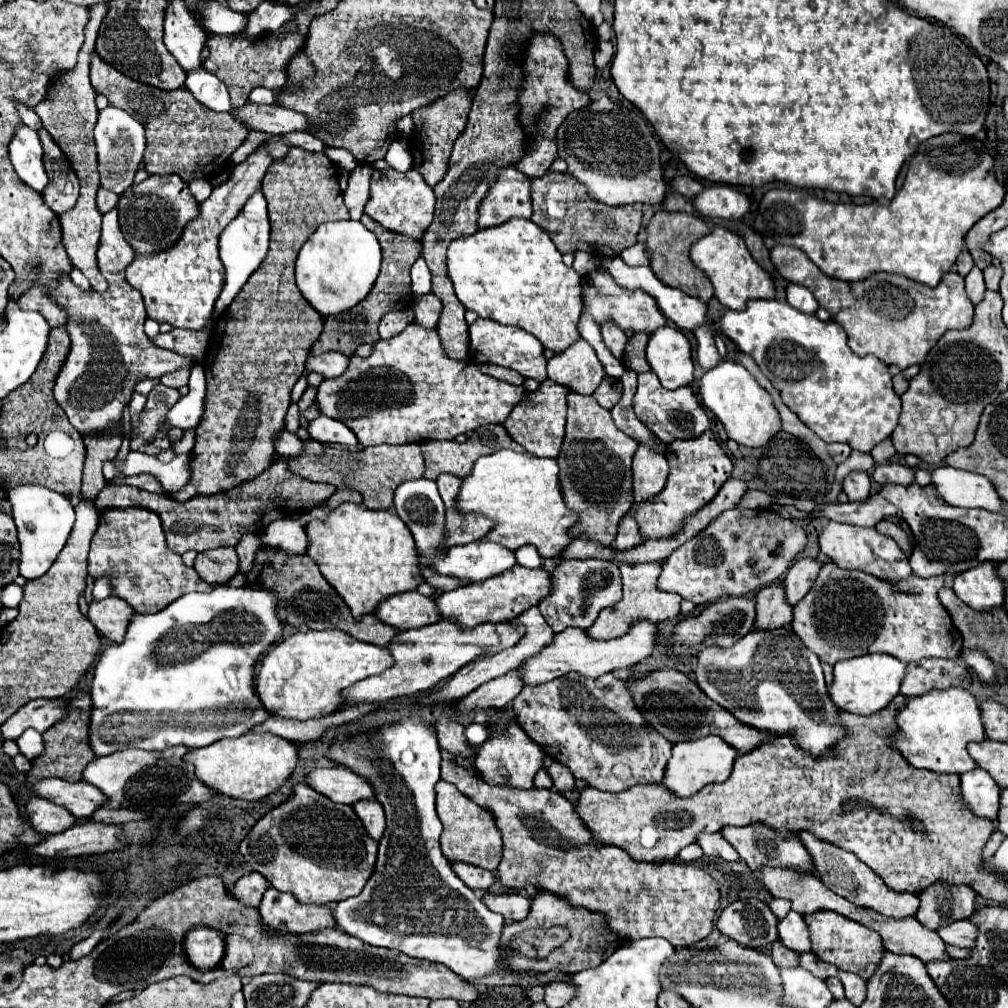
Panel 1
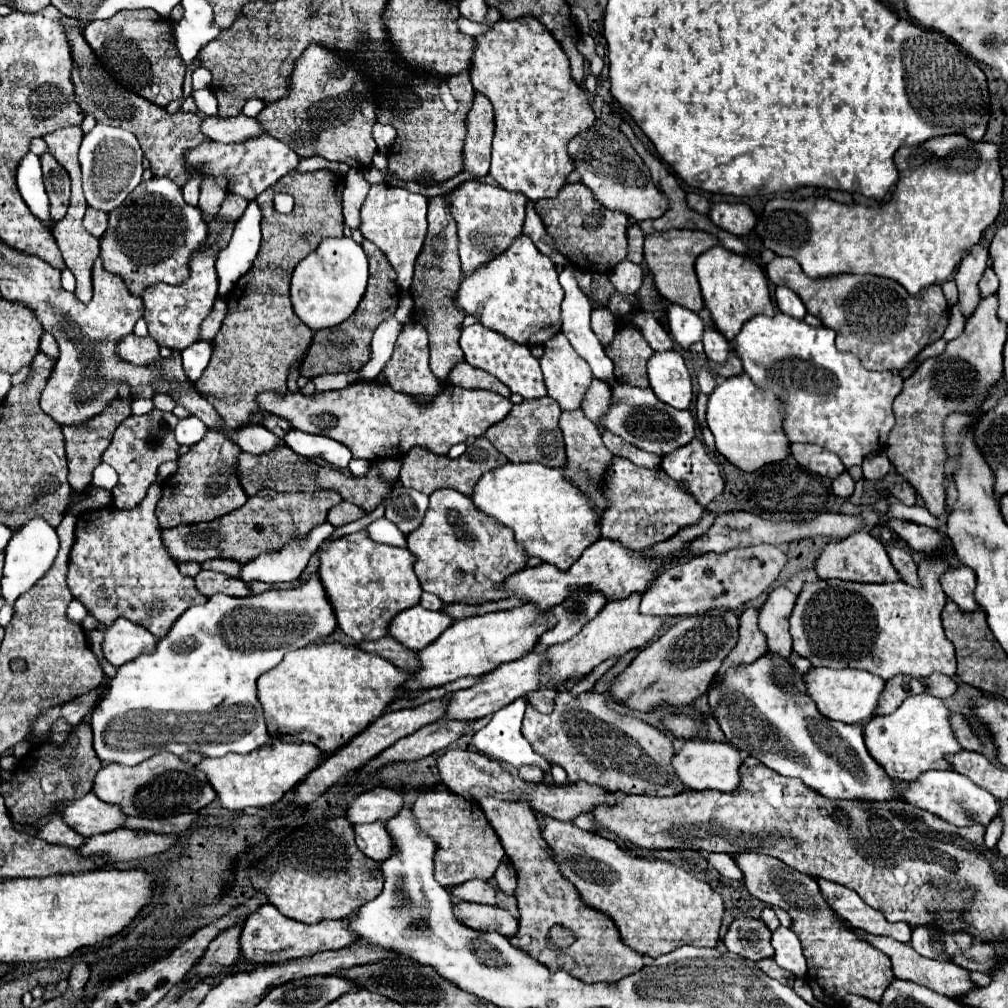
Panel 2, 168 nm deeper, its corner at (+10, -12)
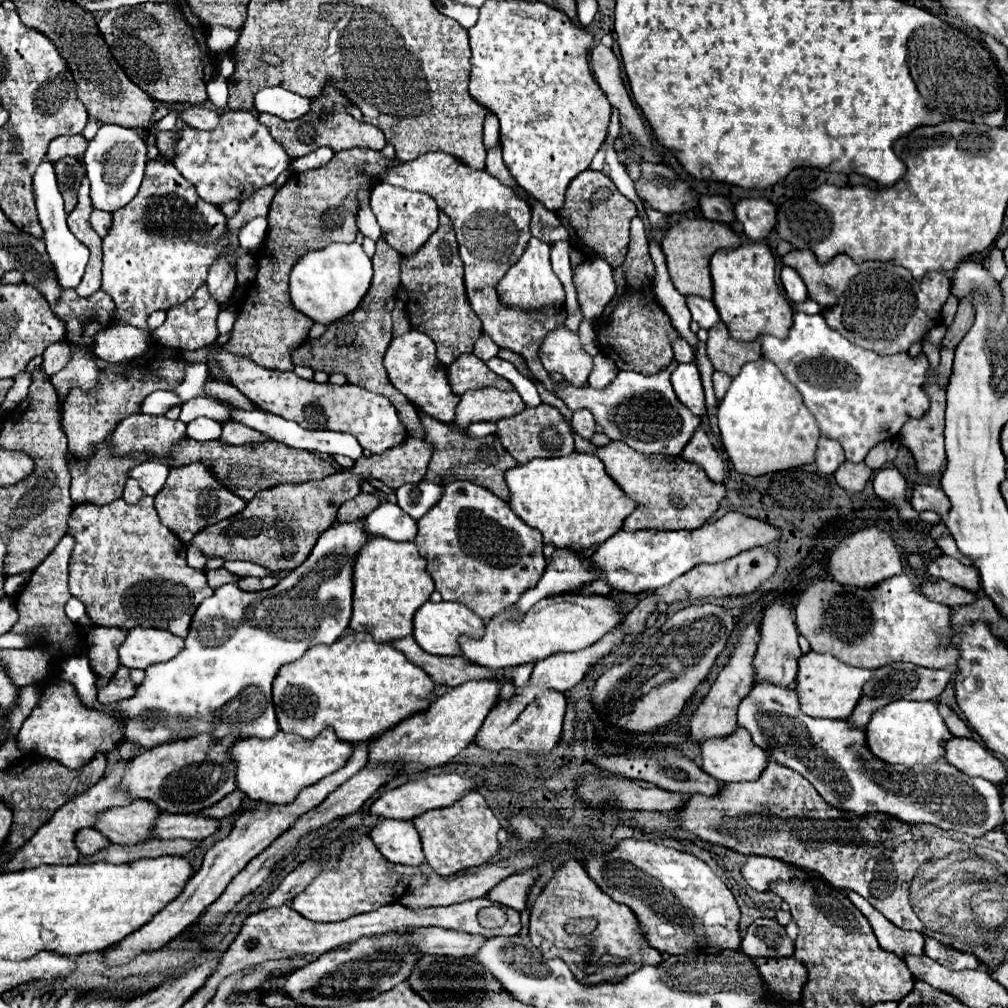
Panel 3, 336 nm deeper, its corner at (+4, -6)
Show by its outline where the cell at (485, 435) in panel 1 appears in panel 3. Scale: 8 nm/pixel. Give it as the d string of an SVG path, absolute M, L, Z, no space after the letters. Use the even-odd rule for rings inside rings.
M420 413L420 421L424 425L424 441L428 441L434 447L424 481L446 485L456 479L464 479L464 481L476 483L476 485L492 491L496 497L500 497L504 501L508 499L508 489L504 485L504 471L510 467L516 467L518 463L514 461L512 455L508 455L508 451L502 447L500 439L496 435L488 435L482 439L470 439L460 429L456 429L456 425L452 425L452 423L442 423L442 421L436 421L434 417L422 415L422 413Z

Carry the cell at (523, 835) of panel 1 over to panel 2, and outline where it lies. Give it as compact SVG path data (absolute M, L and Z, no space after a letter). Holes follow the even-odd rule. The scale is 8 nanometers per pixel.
M544 817L542 835L552 849L562 875L576 885L582 901L610 915L620 929L622 941L630 949L646 957L660 957L682 945L718 945L724 901L708 883L668 861L632 855L616 841L582 831L574 823Z

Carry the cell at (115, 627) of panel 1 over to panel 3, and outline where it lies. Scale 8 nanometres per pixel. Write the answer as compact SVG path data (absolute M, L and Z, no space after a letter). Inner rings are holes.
M132 627L118 649L120 663L124 667L146 669L156 661L172 659L180 651L180 645L184 645L184 639L164 629Z

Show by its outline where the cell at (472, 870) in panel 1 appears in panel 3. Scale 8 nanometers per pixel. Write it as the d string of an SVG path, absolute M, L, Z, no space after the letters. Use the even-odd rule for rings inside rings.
M518 873L518 875L510 875L506 879L502 879L498 885L494 885L486 897L494 903L502 903L506 907L512 907L516 911L524 909L526 903L526 893L528 887L534 883L534 873Z

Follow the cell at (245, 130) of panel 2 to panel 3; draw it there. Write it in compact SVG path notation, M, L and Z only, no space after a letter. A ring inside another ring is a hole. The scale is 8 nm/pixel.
M190 107L182 111L182 119L186 125L194 129L204 129L204 131L216 129L220 125L220 113L210 107Z

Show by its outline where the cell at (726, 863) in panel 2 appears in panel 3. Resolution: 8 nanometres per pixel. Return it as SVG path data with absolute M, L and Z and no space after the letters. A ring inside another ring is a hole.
M748 855L740 871L742 871L742 877L748 881L748 885L756 891L766 891L770 881L794 877L794 871L790 871L790 867L786 867L778 859L760 857L760 855Z

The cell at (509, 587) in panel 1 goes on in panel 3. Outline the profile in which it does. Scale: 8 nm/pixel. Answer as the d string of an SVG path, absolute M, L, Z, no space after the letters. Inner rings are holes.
M728 511L718 521L704 523L694 531L618 531L612 537L608 537L588 557L588 561L594 565L596 571L600 571L600 579L608 583L612 589L638 595L644 591L656 591L660 587L670 585L676 577L684 575L698 563L718 563L730 559L752 547L770 545L778 541L780 535L782 531L778 527L762 519Z

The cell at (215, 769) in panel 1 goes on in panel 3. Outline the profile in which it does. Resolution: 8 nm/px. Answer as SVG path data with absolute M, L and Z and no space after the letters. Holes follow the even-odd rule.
M324 729L316 739L304 739L284 731L278 731L268 741L240 739L230 747L228 755L236 767L236 787L246 797L264 803L290 803L304 787L340 769L350 751L350 743L340 741L332 729Z

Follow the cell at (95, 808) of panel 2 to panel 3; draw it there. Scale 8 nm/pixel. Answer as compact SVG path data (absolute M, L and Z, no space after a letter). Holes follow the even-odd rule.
M136 799L124 807L110 807L102 811L100 817L96 815L94 829L100 831L110 843L140 843L148 839L148 829L158 815L160 811L156 811L152 803Z

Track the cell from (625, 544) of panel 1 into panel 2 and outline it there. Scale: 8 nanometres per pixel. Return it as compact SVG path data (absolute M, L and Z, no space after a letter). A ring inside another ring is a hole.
M624 457L610 461L610 471L604 475L602 493L606 497L606 509L602 513L600 529L602 537L616 539L632 551L646 551L652 545L674 537L682 527L698 523L704 507L674 479L666 477L660 467L638 467Z

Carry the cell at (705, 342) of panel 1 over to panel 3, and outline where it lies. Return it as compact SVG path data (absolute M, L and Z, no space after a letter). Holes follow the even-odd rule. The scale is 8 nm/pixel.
M714 371L712 383L714 383L714 393L716 393L716 399L718 399L718 401L724 397L730 381L732 381L732 379L730 379L728 375L724 375L724 373L720 373L720 371Z

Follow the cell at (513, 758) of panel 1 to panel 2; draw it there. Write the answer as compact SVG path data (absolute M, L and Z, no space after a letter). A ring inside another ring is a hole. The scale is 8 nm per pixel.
M484 797L480 801L480 807L486 813L494 831L498 833L502 847L518 873L516 899L518 909L522 909L516 945L520 949L528 951L550 971L566 971L584 983L618 981L624 975L630 975L644 967L644 957L622 943L614 921L608 915L582 903L576 887L564 875L560 875L558 863L554 861L548 843L542 839L536 815L530 811L530 807L526 807L524 803L500 801L494 797ZM554 925L564 925L572 929L572 933L576 935L576 947L552 947L548 941L548 931Z

